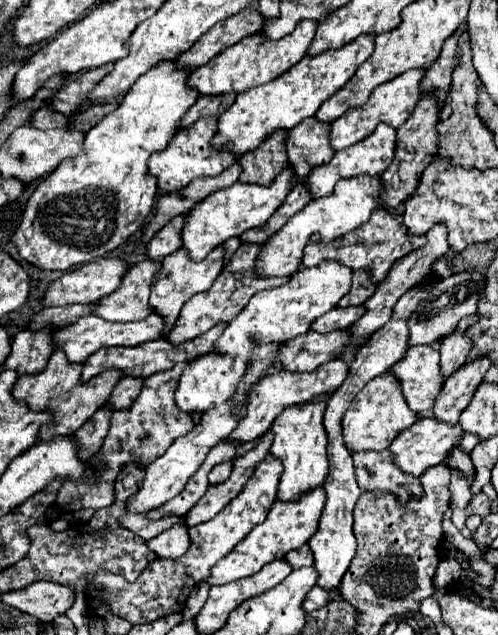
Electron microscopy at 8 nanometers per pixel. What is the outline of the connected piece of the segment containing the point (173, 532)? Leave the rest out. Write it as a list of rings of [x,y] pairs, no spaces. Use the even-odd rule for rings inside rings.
[[[174,524],[152,540],[146,540],[146,546],[160,558],[178,558],[188,550],[190,538],[184,524]]]

